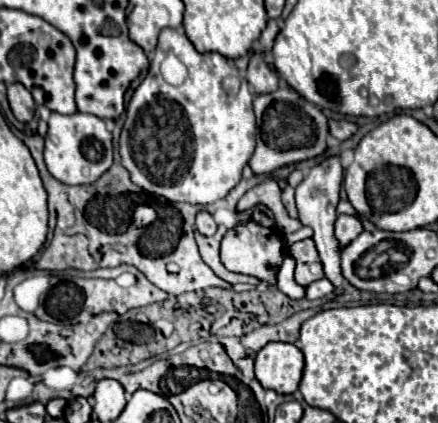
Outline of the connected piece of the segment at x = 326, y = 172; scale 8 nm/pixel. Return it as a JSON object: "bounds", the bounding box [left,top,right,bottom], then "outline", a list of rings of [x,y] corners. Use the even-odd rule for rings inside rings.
{"bounds":[296,155,344,295],"outline":[[[330,155],[326,159],[322,159],[318,165],[314,165],[308,175],[304,177],[304,181],[296,187],[296,207],[298,207],[298,219],[302,225],[312,227],[314,231],[314,243],[316,243],[316,251],[320,255],[322,267],[324,267],[324,275],[326,279],[334,285],[334,293],[342,295],[344,293],[344,275],[340,271],[340,243],[336,243],[336,235],[334,235],[334,223],[338,219],[336,207],[340,203],[340,185],[342,185],[342,157],[340,155]]]}

